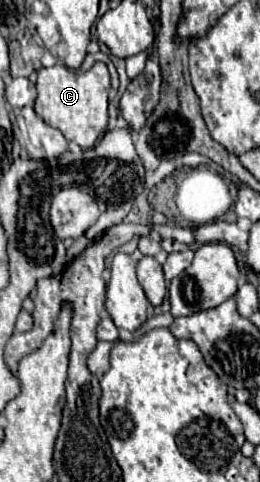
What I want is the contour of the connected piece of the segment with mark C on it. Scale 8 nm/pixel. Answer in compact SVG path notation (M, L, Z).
M94 63L94 67L82 75L74 73L66 65L54 65L38 71L38 97L34 103L34 111L50 125L62 131L68 141L78 143L82 149L94 147L98 135L106 129L108 123L108 87L110 75L104 63Z

